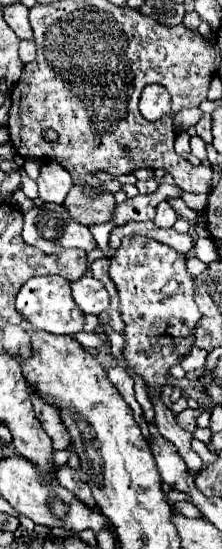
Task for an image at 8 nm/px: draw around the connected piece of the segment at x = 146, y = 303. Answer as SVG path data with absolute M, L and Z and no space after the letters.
M124 238L112 256L112 280L120 296L120 312L126 322L126 364L148 384L148 394L160 392L172 364L192 346L192 332L200 320L194 302L194 278L186 272L186 256L150 238Z

